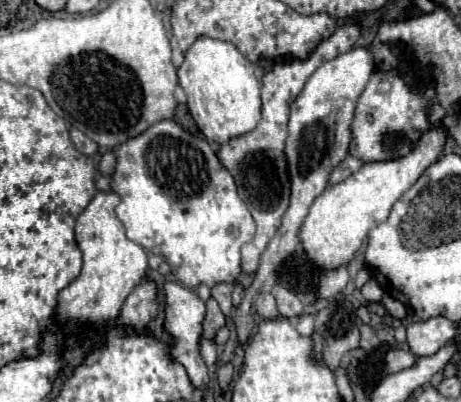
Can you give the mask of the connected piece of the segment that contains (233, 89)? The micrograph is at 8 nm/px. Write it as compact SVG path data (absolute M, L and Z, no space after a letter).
M200 37L186 53L178 79L188 95L188 109L210 143L226 143L250 133L260 121L260 81L256 67L232 43Z

